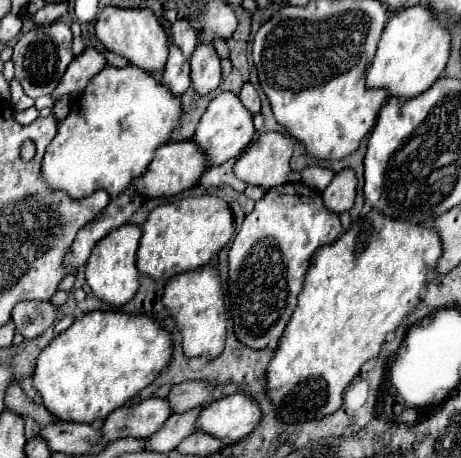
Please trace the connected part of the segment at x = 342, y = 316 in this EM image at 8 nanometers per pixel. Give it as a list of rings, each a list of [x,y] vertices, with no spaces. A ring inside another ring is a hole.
[[[375,209],[355,221],[335,243],[315,251],[293,317],[267,367],[267,395],[281,423],[321,419],[341,409],[343,389],[359,375],[369,359],[379,355],[385,335],[395,331],[419,303],[425,277],[429,269],[437,265],[441,251],[441,241],[435,229],[403,225],[403,221],[391,221],[389,217],[383,217],[383,213],[375,213]]]

